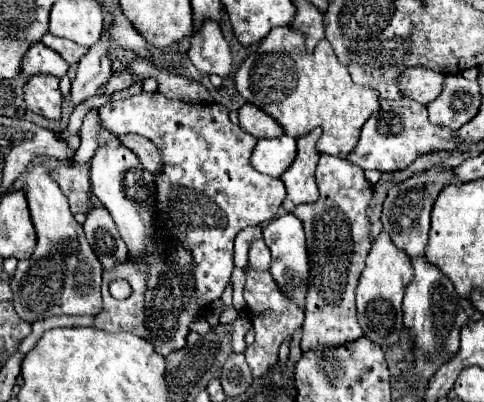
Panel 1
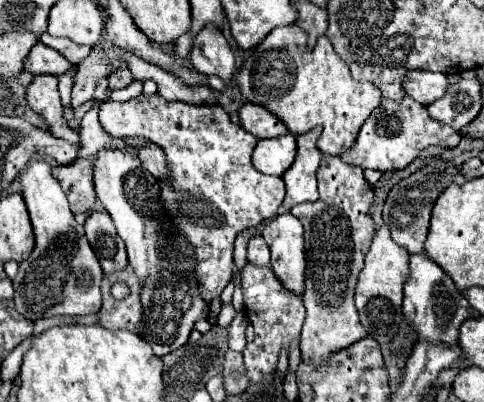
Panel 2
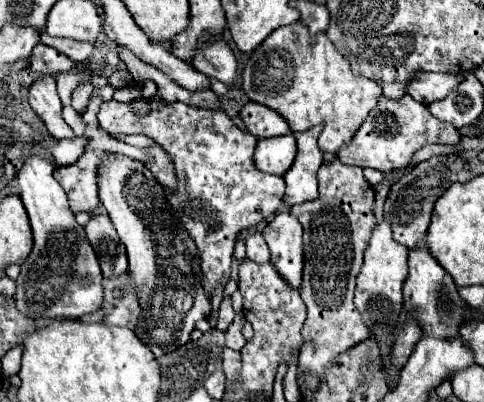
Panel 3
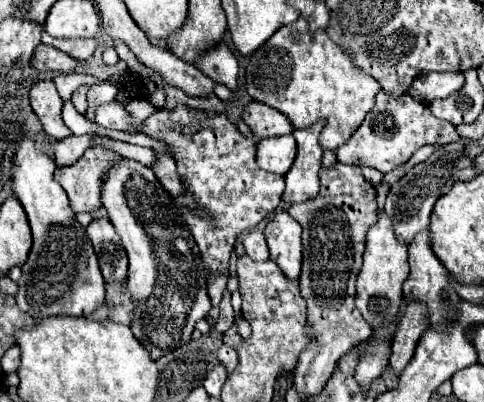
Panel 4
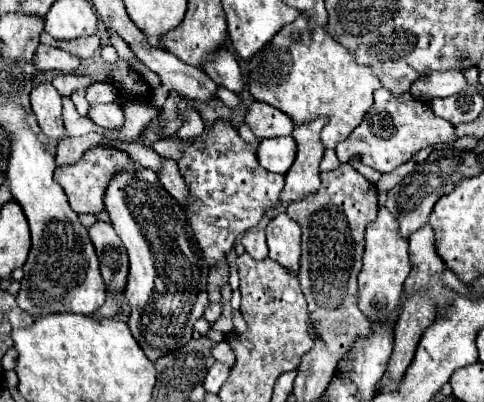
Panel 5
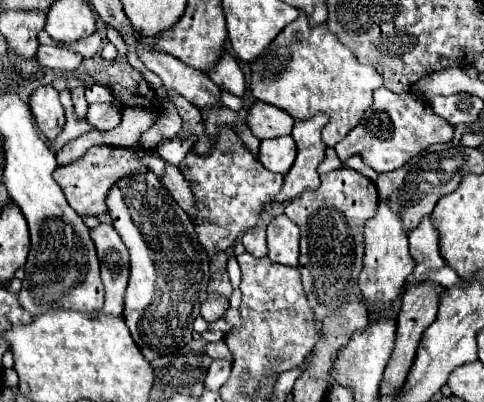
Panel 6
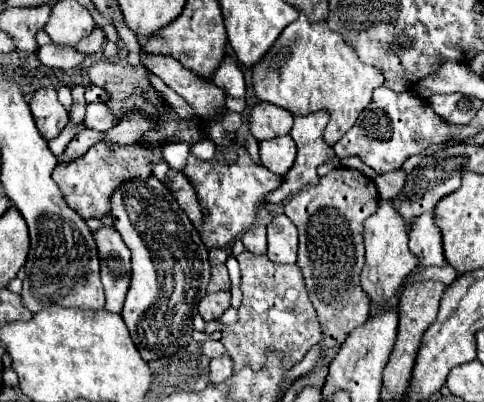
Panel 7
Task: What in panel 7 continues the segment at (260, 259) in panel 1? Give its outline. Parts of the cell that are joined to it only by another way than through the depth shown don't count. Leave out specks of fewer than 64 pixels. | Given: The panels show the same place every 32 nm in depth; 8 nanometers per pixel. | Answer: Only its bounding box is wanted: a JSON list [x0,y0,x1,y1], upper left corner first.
[242,224,266,256]

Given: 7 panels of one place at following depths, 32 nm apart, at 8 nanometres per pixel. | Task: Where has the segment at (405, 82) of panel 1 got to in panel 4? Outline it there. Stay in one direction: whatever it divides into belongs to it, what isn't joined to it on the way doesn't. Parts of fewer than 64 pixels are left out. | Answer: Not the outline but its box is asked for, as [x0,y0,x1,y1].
[408,72,462,104]

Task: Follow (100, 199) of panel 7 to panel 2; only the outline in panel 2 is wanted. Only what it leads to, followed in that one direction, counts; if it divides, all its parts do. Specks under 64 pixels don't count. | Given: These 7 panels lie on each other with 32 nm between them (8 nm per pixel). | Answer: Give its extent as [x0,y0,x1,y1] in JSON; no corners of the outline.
[52,156,96,214]

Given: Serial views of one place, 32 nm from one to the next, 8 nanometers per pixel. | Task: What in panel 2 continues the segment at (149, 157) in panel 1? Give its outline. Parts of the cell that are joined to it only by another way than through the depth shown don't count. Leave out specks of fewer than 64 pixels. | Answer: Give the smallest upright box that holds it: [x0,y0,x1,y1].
[124,138,166,180]

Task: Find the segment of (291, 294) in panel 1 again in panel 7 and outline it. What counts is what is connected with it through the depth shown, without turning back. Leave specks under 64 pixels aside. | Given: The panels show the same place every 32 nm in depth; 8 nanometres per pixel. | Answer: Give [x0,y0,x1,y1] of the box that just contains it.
[268,214,298,264]

